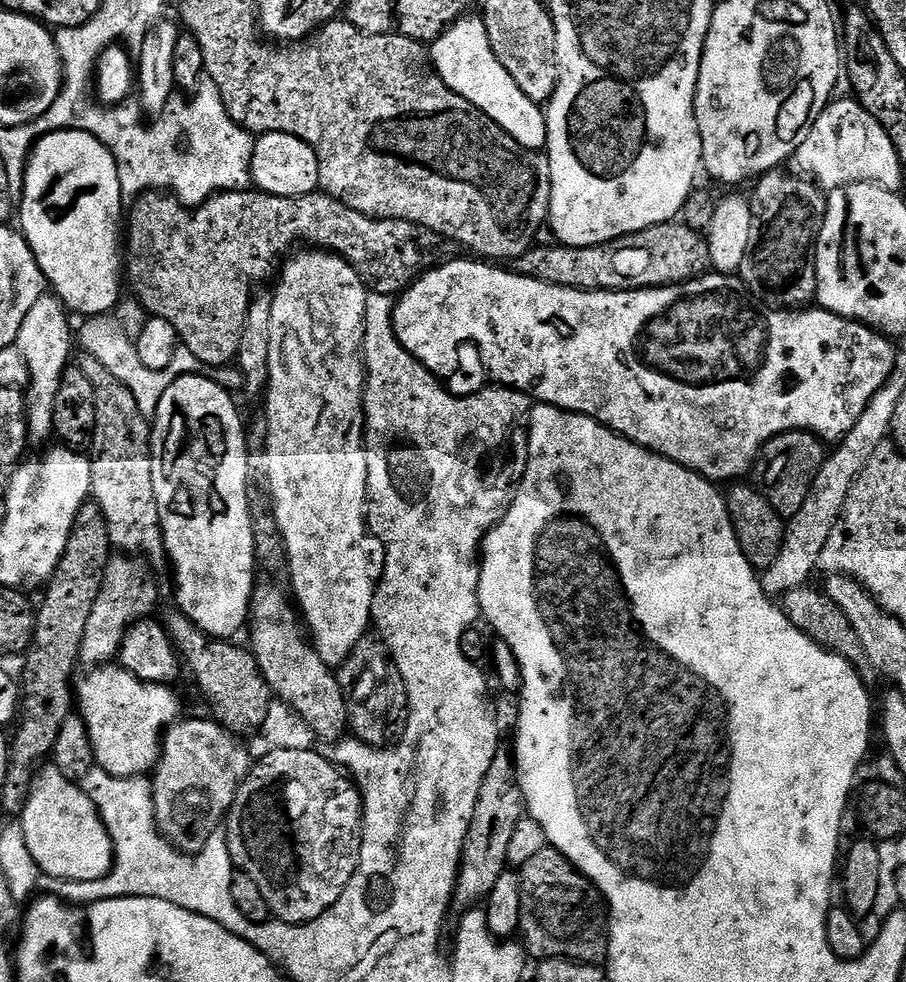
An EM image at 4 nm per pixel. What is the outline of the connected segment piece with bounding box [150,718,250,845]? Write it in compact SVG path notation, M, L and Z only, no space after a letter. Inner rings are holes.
M181 719L163 733L160 761L156 763L151 777L152 801L156 811L156 827L161 836L173 844L176 840L176 794L190 786L207 785L215 788L212 794L214 818L223 821L232 809L240 783L248 776L250 759L241 741L227 728L216 723L215 719ZM240 743L240 744L239 744ZM156 776L156 777L155 777Z

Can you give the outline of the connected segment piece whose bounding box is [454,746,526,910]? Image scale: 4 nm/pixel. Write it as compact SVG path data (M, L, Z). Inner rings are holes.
M501 746L494 754L494 762L490 762L490 770L486 770L486 778L482 778L482 790L478 790L474 814L468 819L454 891L455 903L460 903L461 909L467 910L487 901L490 890L494 890L494 882L498 882L498 878L502 878L509 867L506 846L510 846L514 826L518 826L518 822L525 819L525 816L524 795L516 775L516 761L513 753Z

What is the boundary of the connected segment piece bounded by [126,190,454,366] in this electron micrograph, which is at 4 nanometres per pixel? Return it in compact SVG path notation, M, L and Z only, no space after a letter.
M237 190L235 192L217 192L211 196L205 204L197 208L189 208L187 204L180 203L175 196L157 192L145 192L144 195L135 197L131 201L132 213L126 216L126 280L132 283L132 292L140 299L142 307L148 314L162 318L174 326L174 330L180 335L181 345L190 354L194 354L196 360L201 364L216 364L215 366L228 366L236 360L236 351L242 338L242 326L246 322L248 303L252 301L255 284L260 284L272 271L277 271L278 265L297 247L296 243L301 240L301 245L315 246L320 250L327 250L342 257L346 263L358 275L369 293L377 296L395 297L404 291L414 280L419 280L429 268L435 268L447 261L453 255L454 248L449 241L440 236L434 230L430 230L421 224L406 222L405 220L373 220L372 217L346 206L341 200L335 200L333 196L327 196L322 190L317 190L305 196L271 196L268 192L259 190Z

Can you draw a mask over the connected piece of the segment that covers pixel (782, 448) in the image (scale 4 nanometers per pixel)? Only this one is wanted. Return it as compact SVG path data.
M797 430L781 432L760 449L754 465L754 486L780 516L790 518L802 510L806 494L810 494L810 486L814 486L814 478L818 478L818 470L822 470L826 459L823 443L825 441L817 433Z

